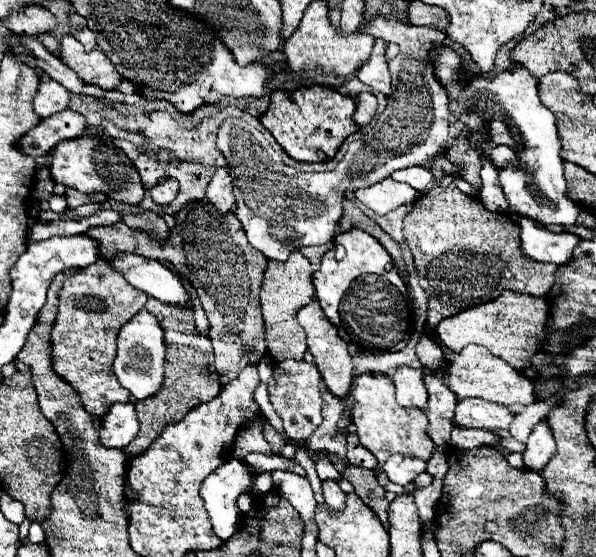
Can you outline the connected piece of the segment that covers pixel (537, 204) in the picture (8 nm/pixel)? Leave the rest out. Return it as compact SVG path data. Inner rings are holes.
M448 44L432 48L432 66L436 72L436 80L444 86L452 100L460 102L466 108L480 108L484 120L508 120L508 124L512 124L512 132L516 132L516 136L524 136L524 152L516 152L516 156L520 156L520 168L498 170L498 180L510 204L510 212L532 216L534 220L542 220L542 224L572 226L580 208L566 196L556 118L542 106L536 80L528 74L528 70L516 64L508 70L498 72L494 78L466 76L466 72L462 70L460 54Z

